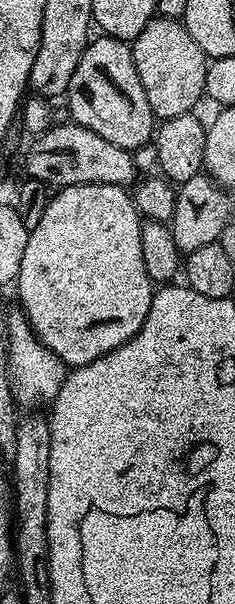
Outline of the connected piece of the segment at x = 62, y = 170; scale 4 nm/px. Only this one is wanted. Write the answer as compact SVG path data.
M55 123L43 136L37 137L31 143L34 145L26 156L27 177L42 180L45 185L53 186L55 189L77 184L130 186L139 179L139 170L134 165L134 157L129 151L113 145L112 142L108 142L107 139L78 123L67 123Z

